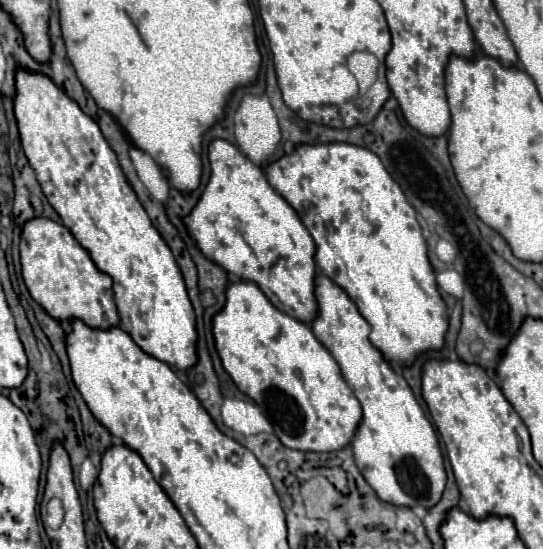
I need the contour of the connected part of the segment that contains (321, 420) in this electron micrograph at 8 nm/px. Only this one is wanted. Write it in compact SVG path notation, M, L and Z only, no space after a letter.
M240 281L228 285L226 305L214 317L212 325L216 349L224 369L230 373L238 389L250 395L268 415L274 433L286 447L298 451L338 451L352 441L362 419L360 401L342 379L340 367L332 359L330 351L314 337L306 323L278 311L254 283Z

